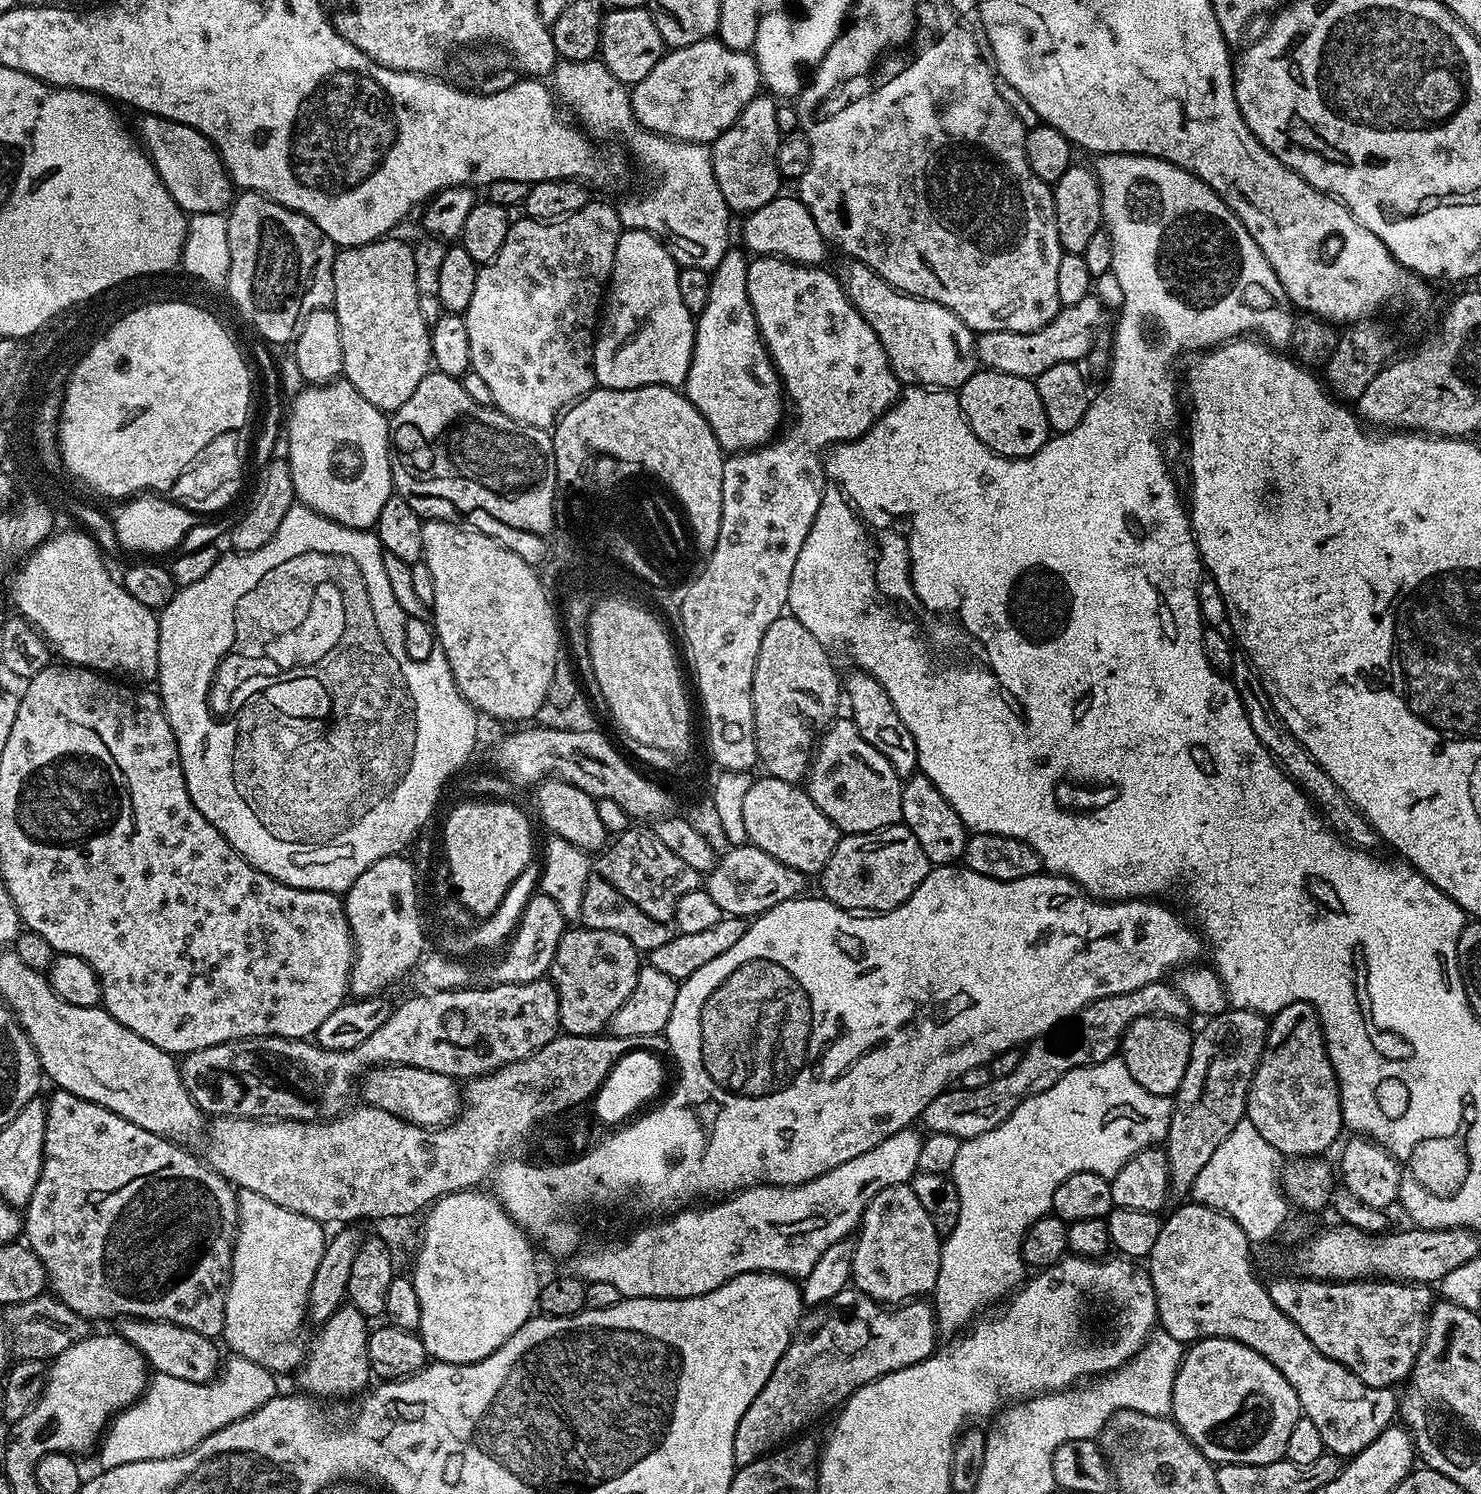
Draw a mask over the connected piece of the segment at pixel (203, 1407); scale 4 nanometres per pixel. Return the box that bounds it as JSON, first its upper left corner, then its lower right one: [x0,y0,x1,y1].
[98,1355,277,1469]

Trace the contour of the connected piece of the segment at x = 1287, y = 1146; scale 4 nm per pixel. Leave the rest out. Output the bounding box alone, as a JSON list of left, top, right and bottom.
[1246,1002,1341,1158]

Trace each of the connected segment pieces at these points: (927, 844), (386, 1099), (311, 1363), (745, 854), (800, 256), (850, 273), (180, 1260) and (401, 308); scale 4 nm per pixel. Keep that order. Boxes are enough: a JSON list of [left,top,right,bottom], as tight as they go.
[[900,774,969,865],[358,1064,462,1128],[298,1303,370,1398],[706,842,805,918],[743,194,830,266],[838,258,978,390],[22,1090,238,1337],[332,238,433,414]]

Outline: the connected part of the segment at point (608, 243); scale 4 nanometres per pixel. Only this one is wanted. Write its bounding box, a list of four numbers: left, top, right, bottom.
[462,202,621,430]

